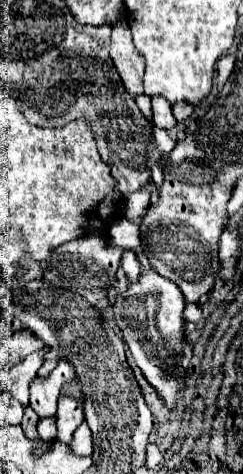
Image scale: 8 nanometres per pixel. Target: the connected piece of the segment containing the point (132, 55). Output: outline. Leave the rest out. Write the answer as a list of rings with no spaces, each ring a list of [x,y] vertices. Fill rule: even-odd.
[[[120,19],[112,27],[114,29],[112,29],[112,43],[110,43],[110,59],[118,69],[126,91],[136,99],[142,93],[144,59],[132,43],[132,35],[126,19]]]

